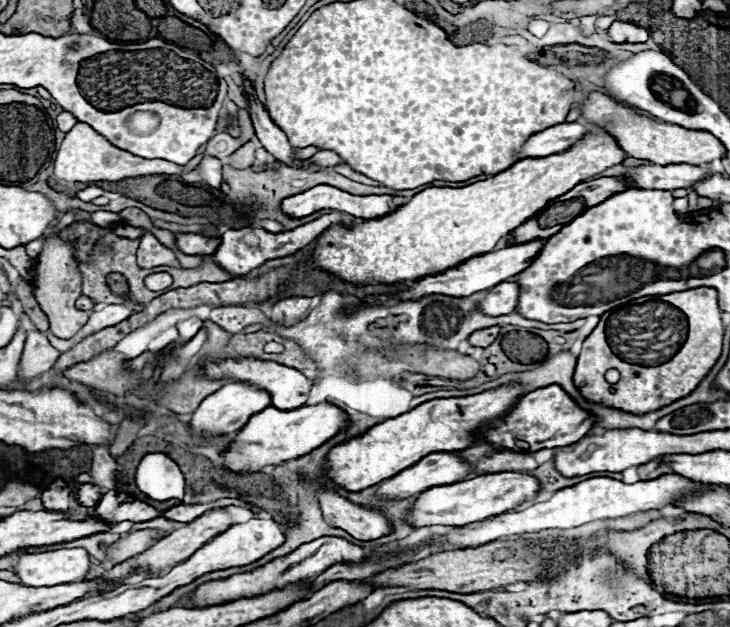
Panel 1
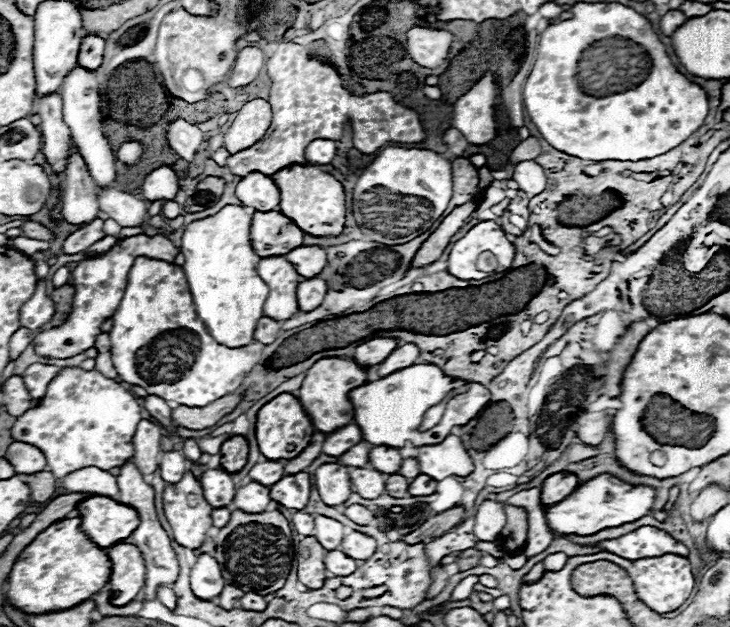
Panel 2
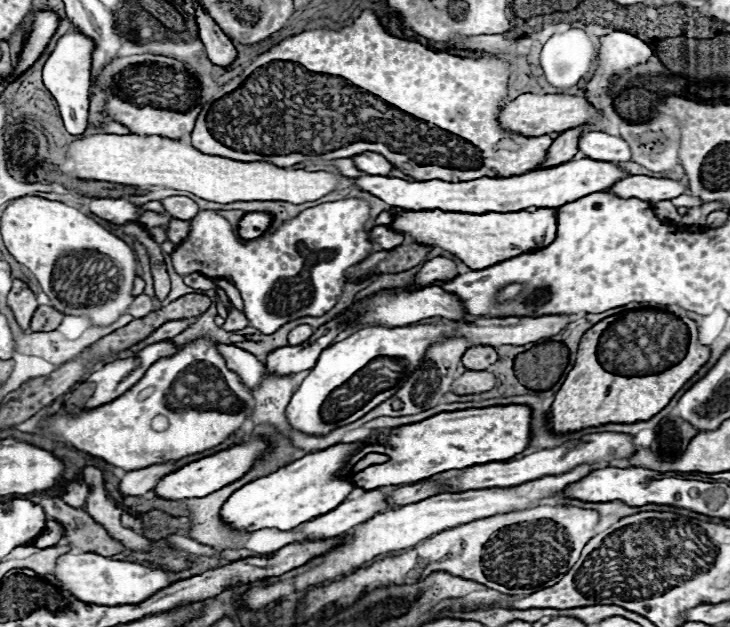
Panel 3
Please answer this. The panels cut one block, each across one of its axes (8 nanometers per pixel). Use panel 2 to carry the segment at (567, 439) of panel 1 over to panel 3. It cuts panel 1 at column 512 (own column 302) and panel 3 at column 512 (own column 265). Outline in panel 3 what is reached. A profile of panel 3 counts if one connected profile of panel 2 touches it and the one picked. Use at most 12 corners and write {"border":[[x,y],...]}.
{"border":[[528,406],[440,412],[372,434],[390,460],[356,488],[414,484],[508,460],[530,440]]}

